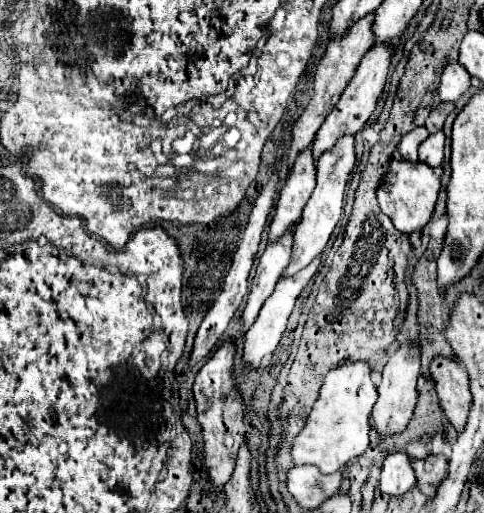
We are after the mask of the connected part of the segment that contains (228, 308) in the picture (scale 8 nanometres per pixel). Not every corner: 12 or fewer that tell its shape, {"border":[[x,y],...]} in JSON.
{"border":[[277,169],[257,197],[221,295],[203,317],[189,355],[211,353],[249,293],[247,279],[277,193]]}

